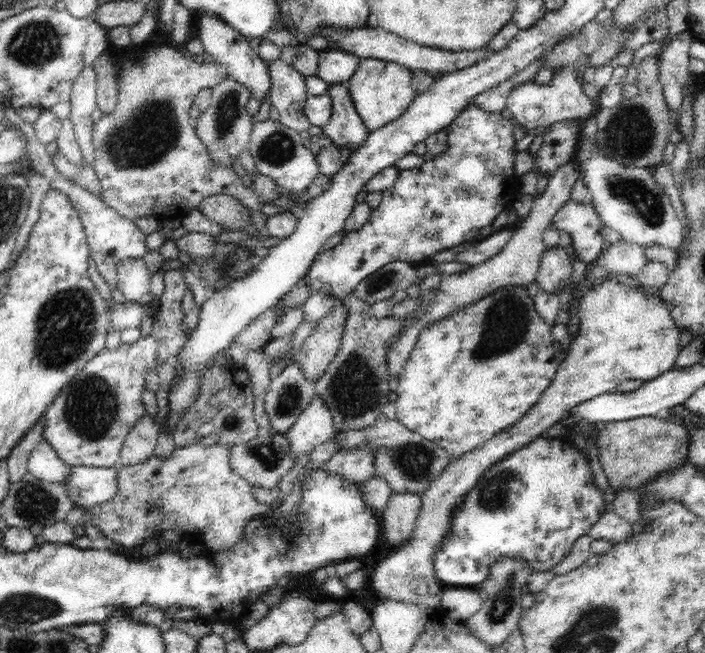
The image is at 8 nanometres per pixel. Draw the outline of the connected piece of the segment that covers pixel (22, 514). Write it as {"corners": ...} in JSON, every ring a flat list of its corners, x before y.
{"corners":[[29,472,22,482,9,488,6,500,3,502,2,518,7,527,32,528,32,526,45,527,56,524,65,519,65,516,76,504,72,502,64,484,57,482,42,482,34,478]]}

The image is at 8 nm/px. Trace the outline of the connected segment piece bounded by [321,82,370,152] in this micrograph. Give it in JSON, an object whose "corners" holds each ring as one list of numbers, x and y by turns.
{"corners":[[332,83,327,88,331,100,331,119,323,126,323,134,334,145,355,151,370,134,356,112,347,83]]}

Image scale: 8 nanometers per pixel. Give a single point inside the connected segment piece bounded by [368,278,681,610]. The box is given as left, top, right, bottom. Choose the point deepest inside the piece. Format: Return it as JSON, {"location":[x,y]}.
{"location":[625,334]}

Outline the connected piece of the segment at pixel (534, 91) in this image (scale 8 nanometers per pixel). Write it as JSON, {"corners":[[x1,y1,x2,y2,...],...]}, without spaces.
{"corners":[[562,66,548,84,540,85,532,80,515,86,508,95,507,108,512,112,516,124,522,124,527,129,542,129,552,126,554,122,570,118,585,120,591,114,596,114,596,100,590,99,582,91,576,74,574,66]]}

